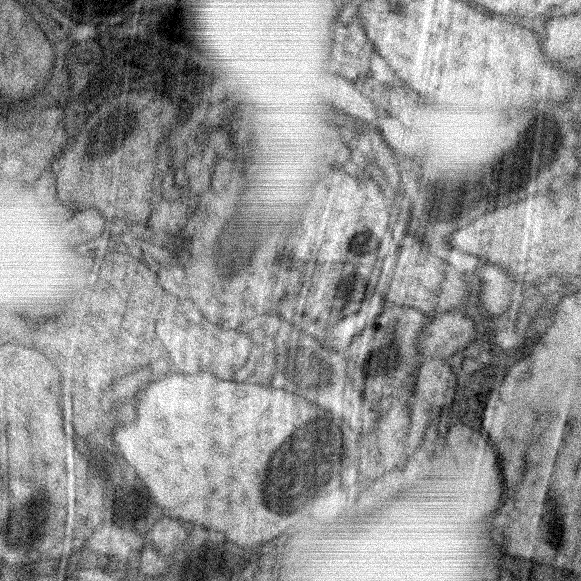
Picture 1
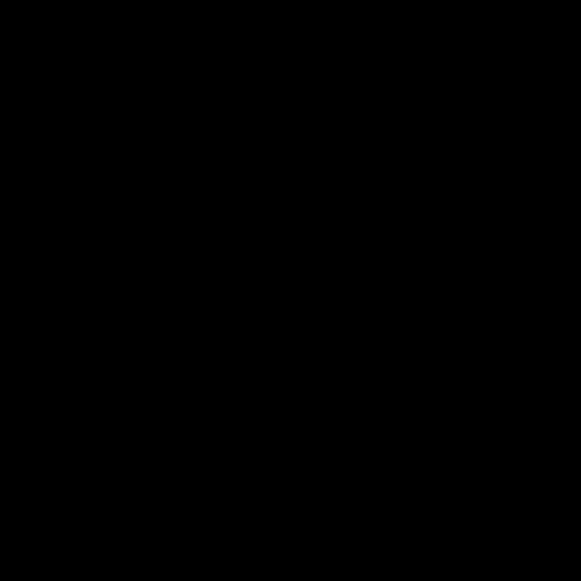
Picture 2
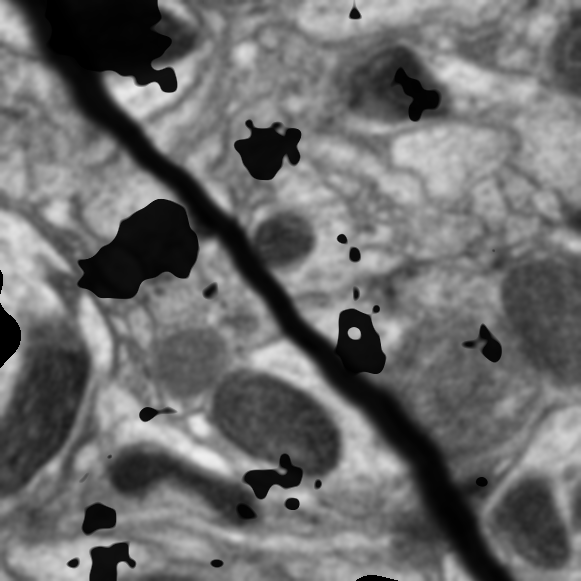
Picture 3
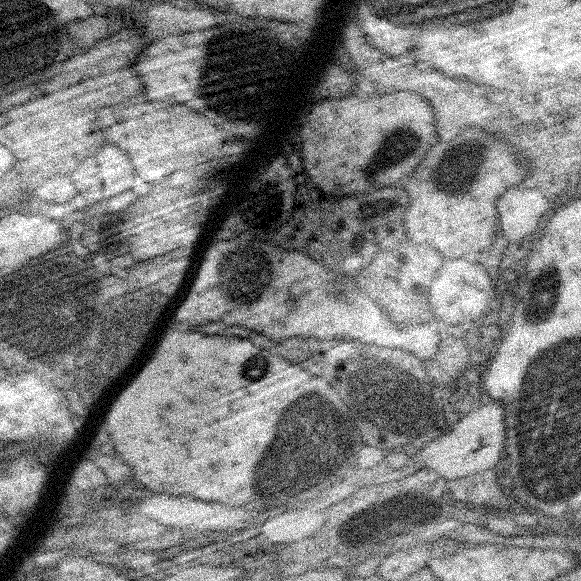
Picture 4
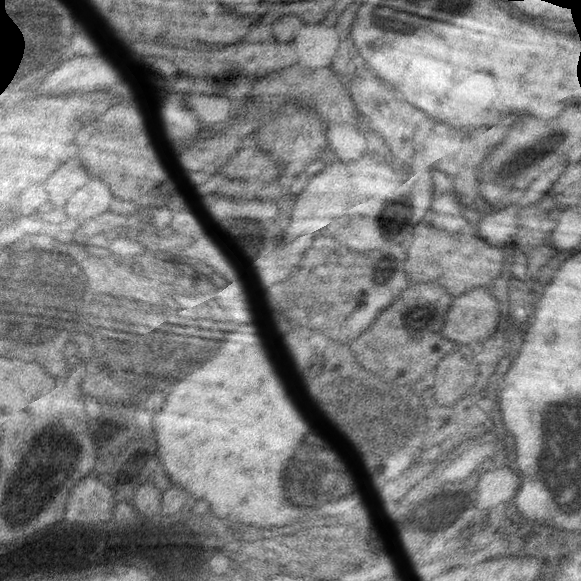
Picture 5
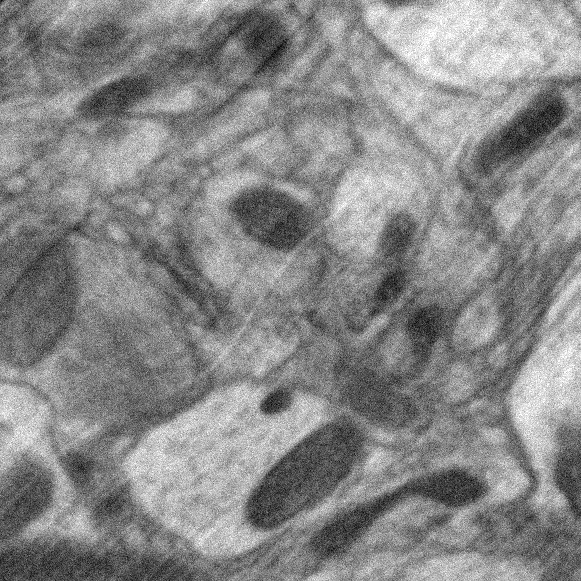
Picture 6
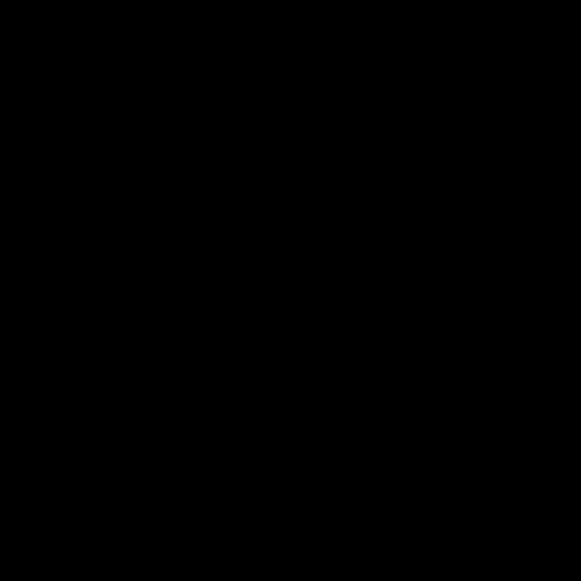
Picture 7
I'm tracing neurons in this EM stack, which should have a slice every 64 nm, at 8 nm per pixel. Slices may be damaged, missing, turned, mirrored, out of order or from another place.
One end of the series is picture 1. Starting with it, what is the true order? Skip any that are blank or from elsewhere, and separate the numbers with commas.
1, 6, 5, 3, 4

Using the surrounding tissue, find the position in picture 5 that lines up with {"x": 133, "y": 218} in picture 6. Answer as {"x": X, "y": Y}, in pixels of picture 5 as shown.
{"x": 145, "y": 232}

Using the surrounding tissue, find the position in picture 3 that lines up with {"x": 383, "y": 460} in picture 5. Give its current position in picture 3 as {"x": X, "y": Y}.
{"x": 184, "y": 398}

